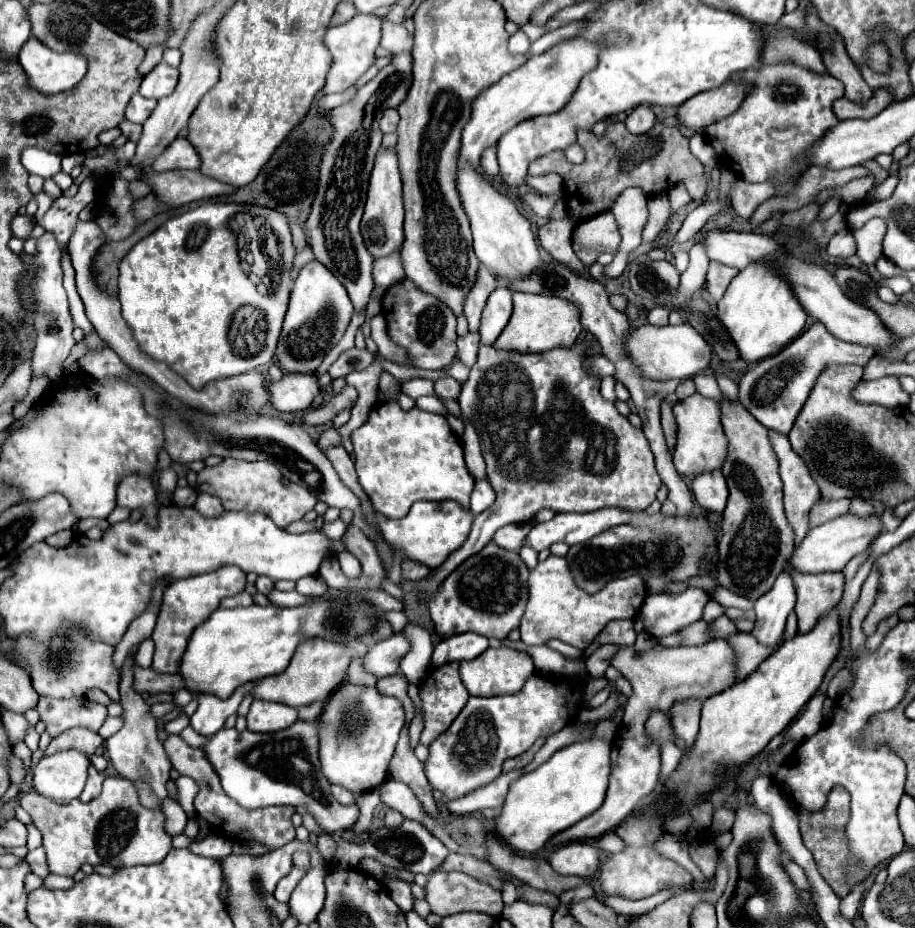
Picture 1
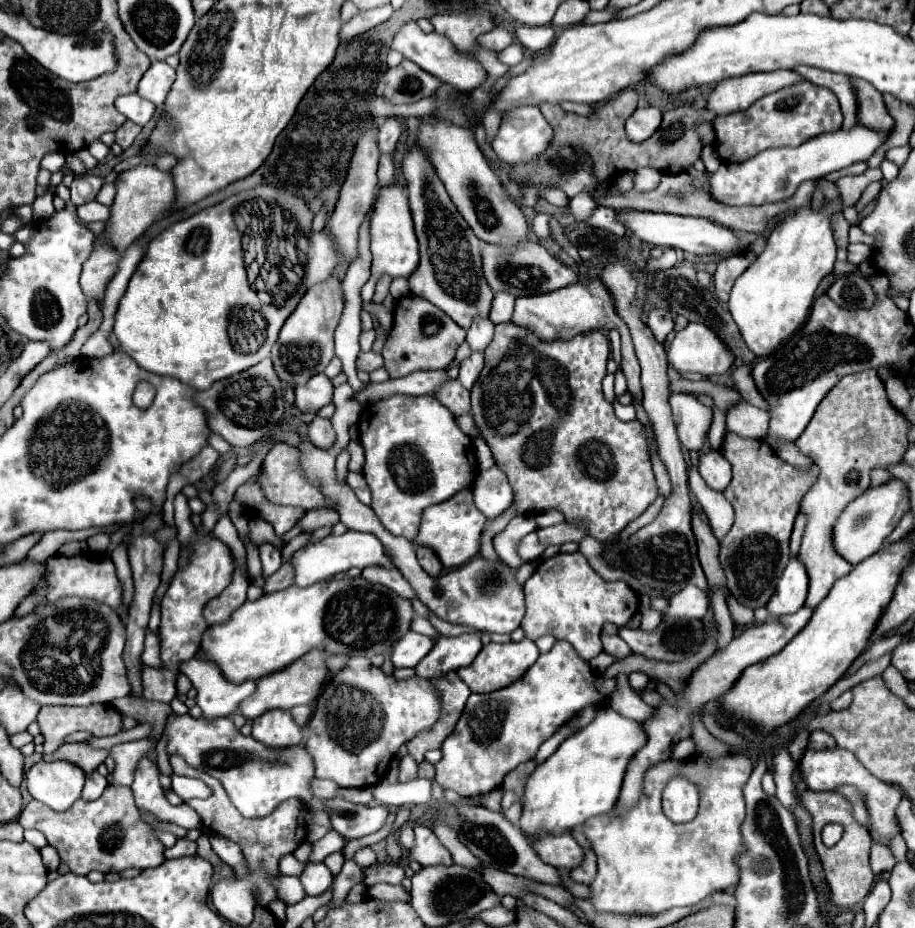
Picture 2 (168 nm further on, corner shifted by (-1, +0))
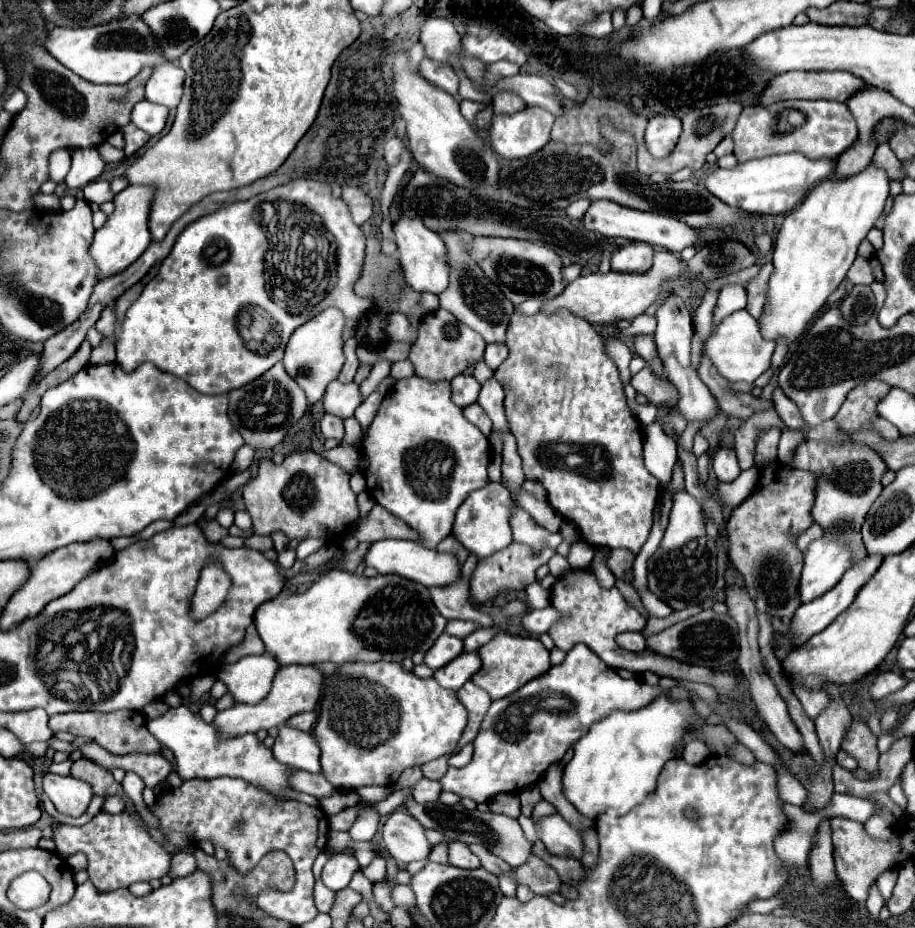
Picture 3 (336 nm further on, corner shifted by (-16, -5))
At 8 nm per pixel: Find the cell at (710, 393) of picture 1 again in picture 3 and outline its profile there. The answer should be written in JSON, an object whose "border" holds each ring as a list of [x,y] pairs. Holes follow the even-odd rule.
{"border":[[[708,291],[700,303],[700,307],[694,313],[694,337],[692,337],[692,367],[698,371],[700,363],[700,351],[706,341],[706,337],[712,331],[712,309],[716,305],[718,293]]]}

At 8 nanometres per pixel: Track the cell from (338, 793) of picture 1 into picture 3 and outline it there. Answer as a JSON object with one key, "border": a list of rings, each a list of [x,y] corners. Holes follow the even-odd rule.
{"border":[[[296,771],[292,777],[290,777],[290,785],[292,789],[296,791],[302,791],[302,793],[308,793],[308,795],[314,795],[316,799],[324,799],[324,797],[330,797],[336,789],[324,779],[322,773],[308,773],[308,771]]]}

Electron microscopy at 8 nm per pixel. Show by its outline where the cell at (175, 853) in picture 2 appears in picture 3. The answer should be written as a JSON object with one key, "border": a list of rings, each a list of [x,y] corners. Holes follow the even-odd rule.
{"border":[[[180,851],[172,857],[172,869],[170,869],[170,877],[184,877],[196,871],[196,859],[194,855]]]}

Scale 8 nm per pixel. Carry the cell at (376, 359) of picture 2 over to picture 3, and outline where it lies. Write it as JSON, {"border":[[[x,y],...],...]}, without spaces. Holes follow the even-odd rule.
{"border":[[[398,361],[398,363],[392,363],[392,369],[390,369],[390,375],[398,381],[398,379],[404,379],[404,377],[412,377],[414,375],[414,367],[410,361]]]}

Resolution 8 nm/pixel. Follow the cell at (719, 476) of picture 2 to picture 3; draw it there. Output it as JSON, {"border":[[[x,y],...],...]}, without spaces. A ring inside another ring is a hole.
{"border":[[[726,447],[718,449],[712,457],[712,469],[714,469],[718,481],[732,483],[740,475],[740,467],[738,467],[734,449],[726,449]]]}

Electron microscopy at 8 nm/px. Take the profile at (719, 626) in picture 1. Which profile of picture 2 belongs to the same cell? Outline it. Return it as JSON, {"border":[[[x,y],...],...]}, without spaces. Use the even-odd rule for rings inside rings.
{"border":[[[707,638],[705,646],[697,654],[693,654],[693,658],[687,658],[685,662],[653,662],[653,660],[631,654],[631,658],[625,658],[625,660],[615,662],[613,666],[609,666],[605,670],[605,676],[613,678],[619,672],[629,674],[629,672],[641,670],[649,678],[657,678],[657,680],[665,682],[667,686],[671,686],[671,690],[675,694],[679,694],[679,692],[683,692],[683,682],[693,674],[693,670],[697,670],[715,652],[715,648],[717,648],[717,640]]]}

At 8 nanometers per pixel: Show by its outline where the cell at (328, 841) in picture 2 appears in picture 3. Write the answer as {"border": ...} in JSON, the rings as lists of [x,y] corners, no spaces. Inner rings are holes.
{"border":[[[372,809],[362,811],[350,829],[352,841],[370,841],[378,829],[378,821],[380,821],[380,817]]]}

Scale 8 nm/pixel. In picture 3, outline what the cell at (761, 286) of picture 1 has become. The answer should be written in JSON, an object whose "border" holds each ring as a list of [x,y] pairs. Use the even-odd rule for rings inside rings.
{"border":[[[868,165],[852,179],[824,179],[786,215],[774,245],[774,273],[768,281],[766,305],[758,319],[764,339],[782,339],[786,345],[792,345],[806,331],[810,321],[814,321],[824,307],[828,295],[846,277],[846,271],[856,259],[856,249],[874,227],[874,221],[884,209],[886,197],[886,173]]]}

